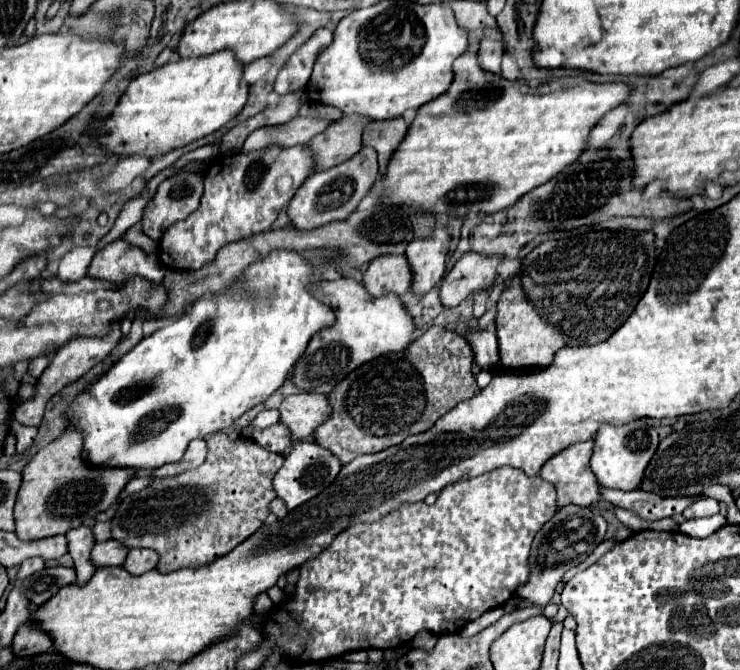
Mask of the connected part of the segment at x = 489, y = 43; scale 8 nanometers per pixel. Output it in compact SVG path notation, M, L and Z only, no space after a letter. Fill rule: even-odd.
M488 36L480 38L480 48L478 48L478 64L494 74L500 74L500 60L504 56L504 46L500 40L492 40Z

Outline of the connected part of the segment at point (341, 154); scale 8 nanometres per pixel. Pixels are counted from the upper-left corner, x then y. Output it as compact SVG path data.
M344 116L328 126L324 134L312 138L310 146L316 152L316 170L324 170L352 158L362 148L362 134L370 122L370 118L362 116Z

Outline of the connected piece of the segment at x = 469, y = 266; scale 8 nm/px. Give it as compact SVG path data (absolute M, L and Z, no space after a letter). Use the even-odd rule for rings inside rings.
M466 252L454 268L446 274L440 288L440 300L444 306L456 306L466 300L472 292L488 290L498 278L498 266L504 256L486 256L476 252Z

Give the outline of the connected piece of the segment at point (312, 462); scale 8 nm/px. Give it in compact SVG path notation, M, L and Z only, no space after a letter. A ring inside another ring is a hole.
M302 440L296 442L290 450L290 454L284 458L282 468L276 472L274 476L274 490L276 490L276 498L280 498L288 510L294 510L302 504L306 504L308 500L312 500L314 496L318 496L326 486L332 484L332 480L338 476L342 464L338 458L334 458L332 452L324 450L322 446L318 446L312 440Z

